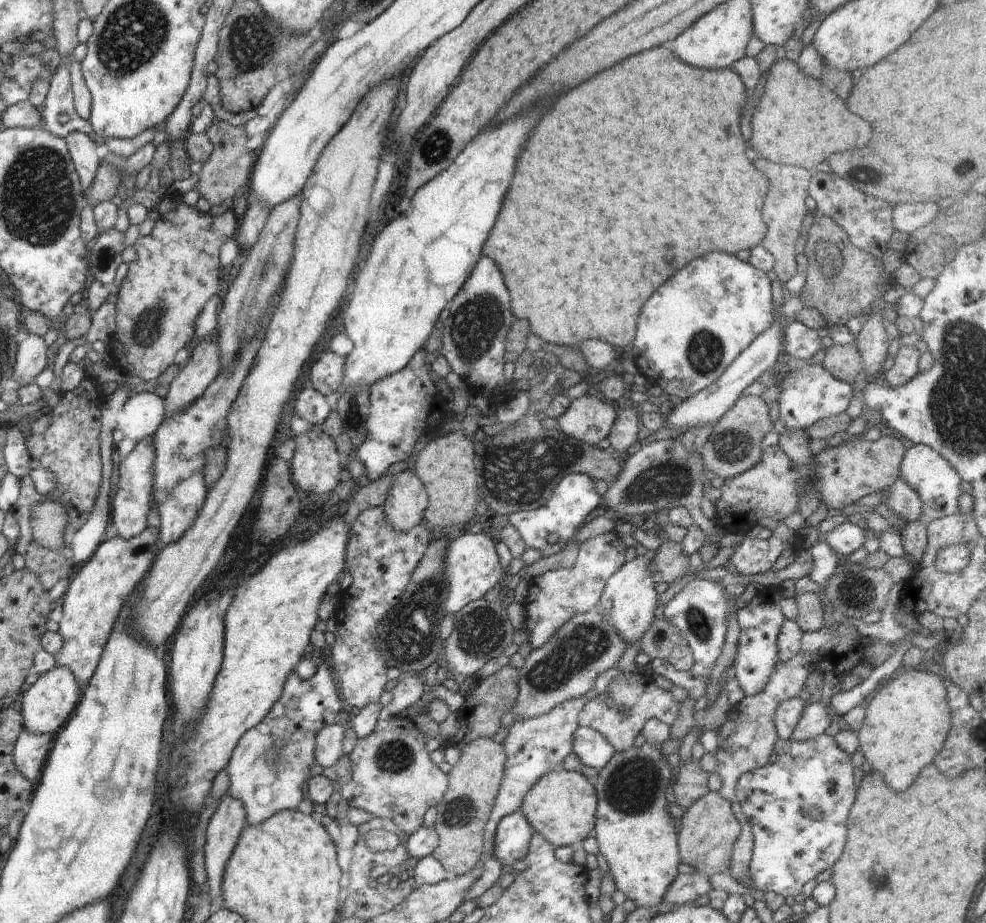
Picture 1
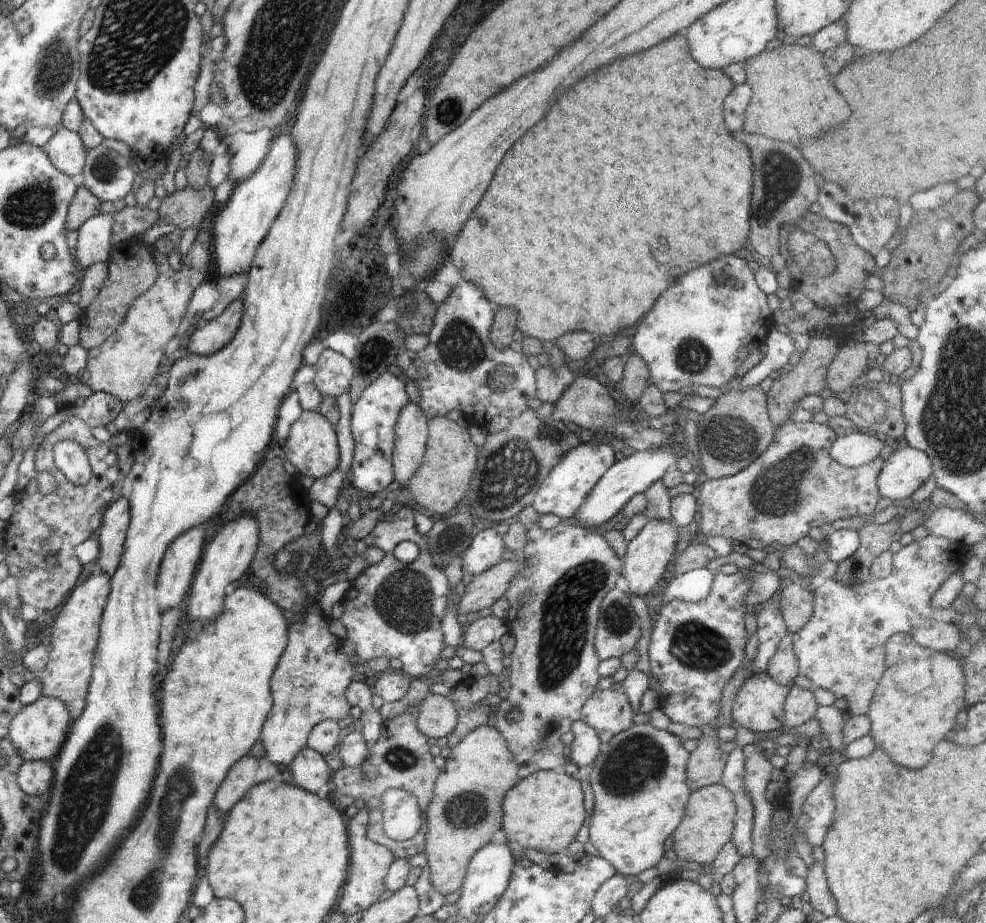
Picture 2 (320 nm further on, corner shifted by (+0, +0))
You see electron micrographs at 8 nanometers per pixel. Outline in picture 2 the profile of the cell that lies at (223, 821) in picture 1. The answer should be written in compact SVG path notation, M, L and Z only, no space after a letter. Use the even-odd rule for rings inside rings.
M244 755L232 765L224 782L217 788L213 800L215 807L224 818L248 789L261 782L275 780L280 775L281 769L280 766L272 764L266 756Z

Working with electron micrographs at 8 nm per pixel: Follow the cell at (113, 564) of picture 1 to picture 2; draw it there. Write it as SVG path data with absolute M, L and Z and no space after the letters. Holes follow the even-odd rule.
M104 573L90 576L70 592L62 610L56 614L51 632L48 662L37 677L45 697L61 700L73 720L80 718L86 706L89 682L93 673L93 658L99 637L99 624L108 598L111 579Z

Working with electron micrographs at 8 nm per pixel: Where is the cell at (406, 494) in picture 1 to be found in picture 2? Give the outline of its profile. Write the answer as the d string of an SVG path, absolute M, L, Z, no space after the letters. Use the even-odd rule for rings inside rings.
M415 400L408 401L401 409L395 424L395 441L392 453L392 464L395 472L395 481L407 486L409 478L416 472L424 458L426 441L428 438L427 418Z

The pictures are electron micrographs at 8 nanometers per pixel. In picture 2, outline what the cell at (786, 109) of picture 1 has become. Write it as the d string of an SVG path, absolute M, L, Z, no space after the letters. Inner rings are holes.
M783 44L743 62L746 83L754 92L744 112L744 130L764 134L780 142L790 142L798 148L802 140L818 136L848 120L850 108L846 100L832 88L822 58L823 54L814 50L811 44Z

